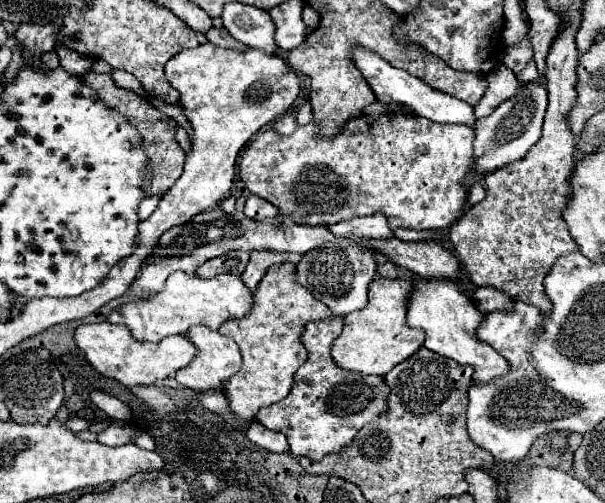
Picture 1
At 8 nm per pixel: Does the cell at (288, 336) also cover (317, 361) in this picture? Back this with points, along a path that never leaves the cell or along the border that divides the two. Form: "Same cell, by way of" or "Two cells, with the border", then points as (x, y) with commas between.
Two cells, with the border (257, 414), (259, 409), (281, 401), (291, 392), (295, 373), (308, 357), (307, 350), (301, 341), (305, 325), (314, 320), (334, 319), (336, 316)

